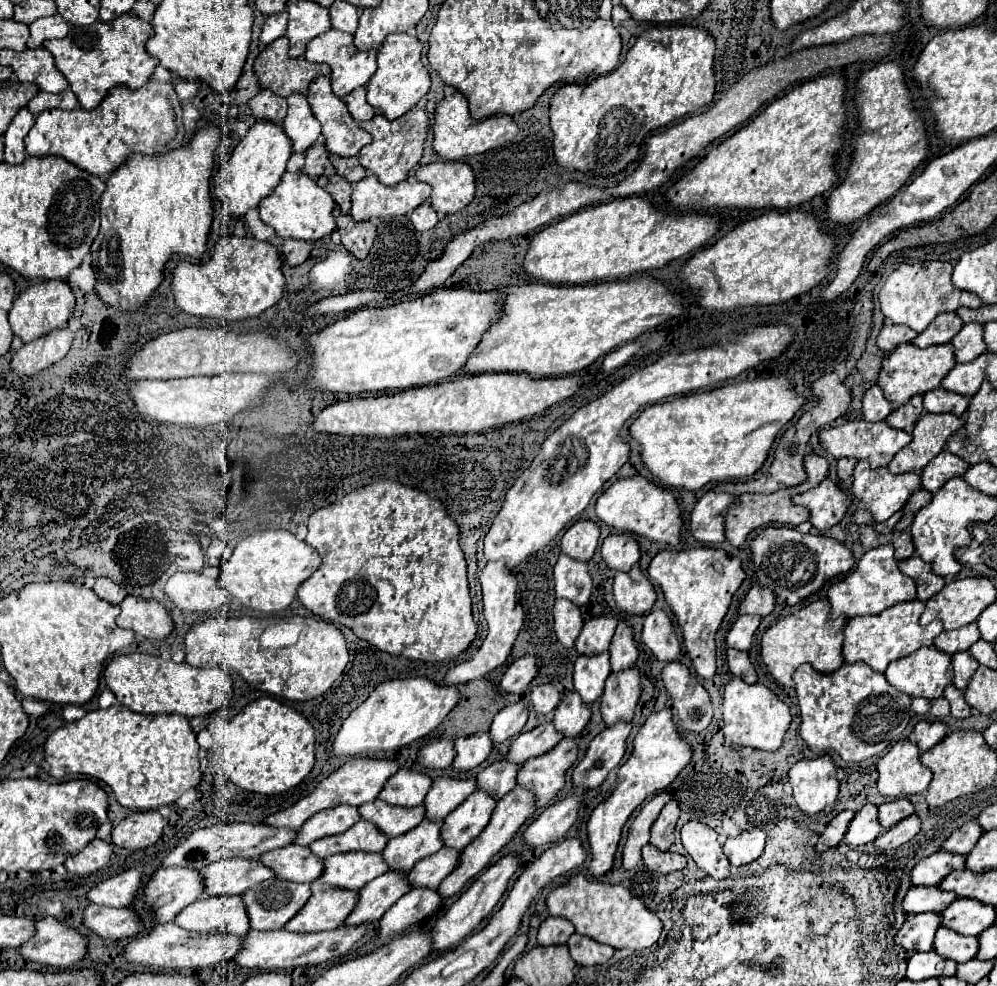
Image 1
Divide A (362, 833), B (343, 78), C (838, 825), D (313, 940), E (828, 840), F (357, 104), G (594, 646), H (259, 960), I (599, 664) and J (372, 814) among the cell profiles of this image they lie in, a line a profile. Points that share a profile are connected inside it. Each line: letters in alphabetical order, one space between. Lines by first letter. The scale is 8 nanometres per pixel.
A
B
C E
D H
F
G
I
J

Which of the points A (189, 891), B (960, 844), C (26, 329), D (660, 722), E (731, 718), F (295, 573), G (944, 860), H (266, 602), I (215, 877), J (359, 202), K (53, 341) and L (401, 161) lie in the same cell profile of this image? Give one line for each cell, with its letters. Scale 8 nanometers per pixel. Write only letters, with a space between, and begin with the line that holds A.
A
B
C
D
E
F H
G
I
J
K
L

